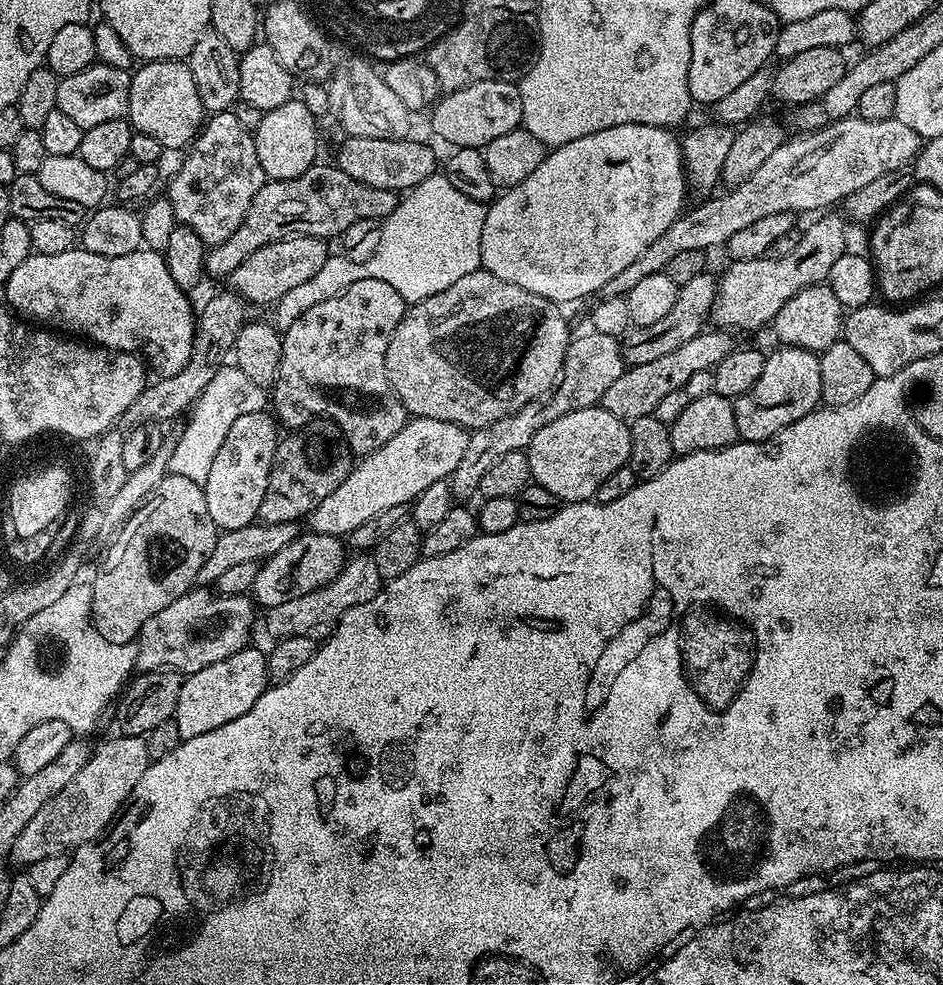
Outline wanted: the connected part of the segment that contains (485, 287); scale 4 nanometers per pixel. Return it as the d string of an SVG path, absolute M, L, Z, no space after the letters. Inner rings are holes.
M477 270L466 274L466 278L458 278L458 282L454 282L454 286L446 286L446 290L442 290L430 298L415 301L405 311L402 322L398 322L398 326L390 338L390 346L386 346L386 374L390 378L392 393L400 399L409 417L438 418L442 422L454 422L469 430L490 426L494 422L498 422L498 418L506 418L517 412L519 408L524 408L527 404L547 397L556 387L560 373L564 370L564 358L570 343L568 324L559 311L563 312L553 301L542 298L538 294L530 294L511 282L502 282L502 278L489 272Z

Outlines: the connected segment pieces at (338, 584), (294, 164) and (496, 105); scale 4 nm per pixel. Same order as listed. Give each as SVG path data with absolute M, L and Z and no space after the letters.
M356 554L345 563L344 568L326 586L318 590L310 590L310 594L302 594L302 598L290 598L290 602L282 602L282 606L267 609L264 624L272 638L310 638L323 642L336 628L336 624L354 606L362 606L362 602L370 602L380 593L382 581L378 574L378 566L374 566L371 555Z
M300 98L288 100L282 106L274 110L263 113L259 117L260 121L254 124L254 135L256 137L256 149L258 150L258 162L262 162L262 170L265 172L268 180L289 180L298 178L307 168L317 163L316 156L316 126L318 119L303 104Z
M483 80L474 82L470 86L460 88L457 92L449 92L441 95L431 109L432 128L445 140L452 144L453 149L457 148L479 148L484 149L494 138L499 138L502 134L510 134L510 130L521 127L522 118L522 98L519 87L511 80Z

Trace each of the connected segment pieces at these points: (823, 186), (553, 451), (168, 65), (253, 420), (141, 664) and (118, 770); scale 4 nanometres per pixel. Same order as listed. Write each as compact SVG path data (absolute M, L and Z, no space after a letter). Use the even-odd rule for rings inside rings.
M858 114L825 123L815 130L796 135L800 136L794 137L793 140L792 137L785 139L784 144L778 146L778 150L774 150L774 154L770 154L770 158L766 158L766 162L762 162L762 166L758 166L754 174L750 174L750 178L746 178L741 184L729 187L724 197L716 196L713 200L698 205L697 208L689 207L674 221L670 230L662 234L662 238L654 238L654 242L650 242L650 246L646 246L646 250L642 250L642 254L638 254L638 258L634 258L634 262L626 266L626 270L622 270L622 274L614 274L614 278L606 282L606 286L602 289L603 295L625 297L639 279L665 271L667 263L679 253L685 250L707 253L710 248L716 248L719 244L720 247L727 245L728 240L734 238L734 234L738 234L738 230L758 222L758 218L767 218L770 214L783 212L799 214L799 212L817 211L816 213L819 213L821 210L831 209L828 208L831 204L839 205L847 196L854 194L854 190L862 190L866 182L874 182L874 178L878 178L883 172L911 165L920 155L922 147L922 137L914 130L910 130L906 122L895 118L870 122L863 120Z
M583 408L562 414L562 418L554 418L554 422L542 426L526 451L534 483L550 490L550 494L564 504L579 504L591 501L598 486L602 486L614 470L627 465L630 430L625 421L604 408Z
M149 60L139 67L131 73L128 123L135 131L150 134L166 150L187 149L206 119L198 86L194 86L194 74L190 74L184 60Z
M267 411L242 414L242 418L230 426L218 454L214 454L210 474L206 474L202 487L206 494L206 507L210 509L210 518L214 518L220 532L242 530L242 526L257 523L276 453L276 428L277 421Z
M204 586L193 587L192 591L182 594L166 610L158 610L154 618L150 618L140 631L136 645L136 665L140 672L153 672L159 668L170 668L173 672L191 674L206 666L214 666L214 662L222 662L222 658L230 658L248 643L248 635L252 632L252 623L256 620L257 605L251 595L222 596Z
M113 735L113 740L96 744L90 762L54 798L39 810L12 847L13 865L27 866L42 858L61 855L65 850L75 850L81 844L91 844L115 821L127 804L138 778L146 774L150 757L142 736Z

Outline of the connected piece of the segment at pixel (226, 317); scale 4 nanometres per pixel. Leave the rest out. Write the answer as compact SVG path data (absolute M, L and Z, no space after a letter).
M227 290L212 296L204 304L204 309L199 309L196 317L196 330L192 333L192 349L190 358L186 358L186 366L178 370L178 374L165 376L157 379L157 384L149 383L134 398L134 402L124 411L123 423L128 423L129 429L137 428L140 424L152 424L156 420L172 420L175 416L187 413L196 399L210 386L210 378L218 374L218 370L225 367L227 358L236 347L236 339L241 330L244 329L246 317L244 308L246 301L239 292Z

